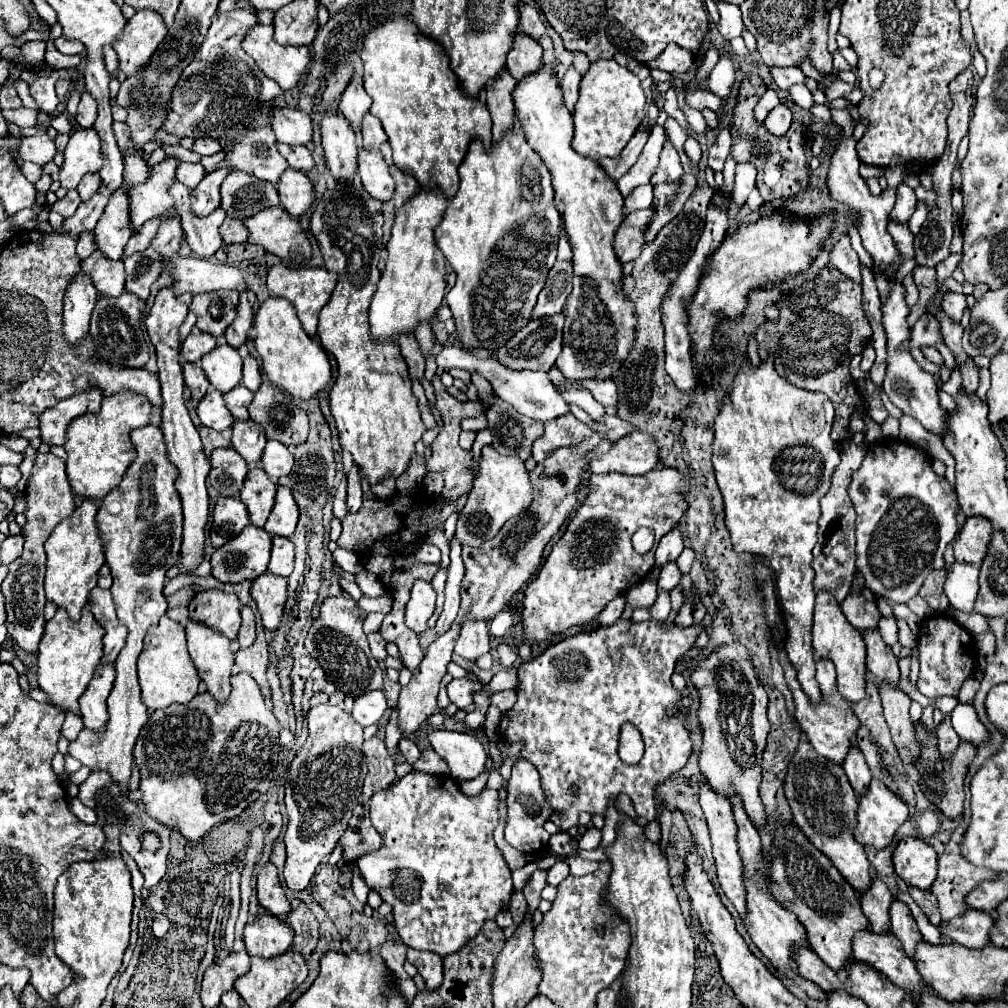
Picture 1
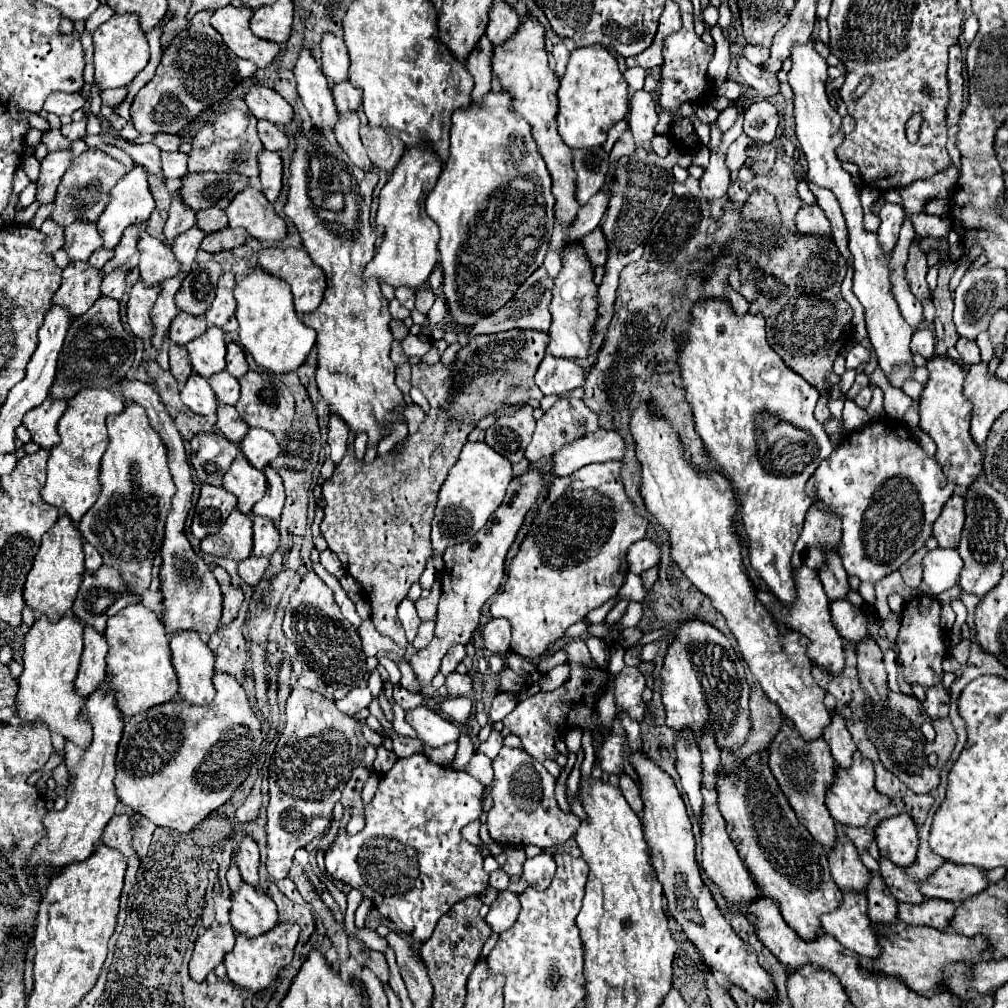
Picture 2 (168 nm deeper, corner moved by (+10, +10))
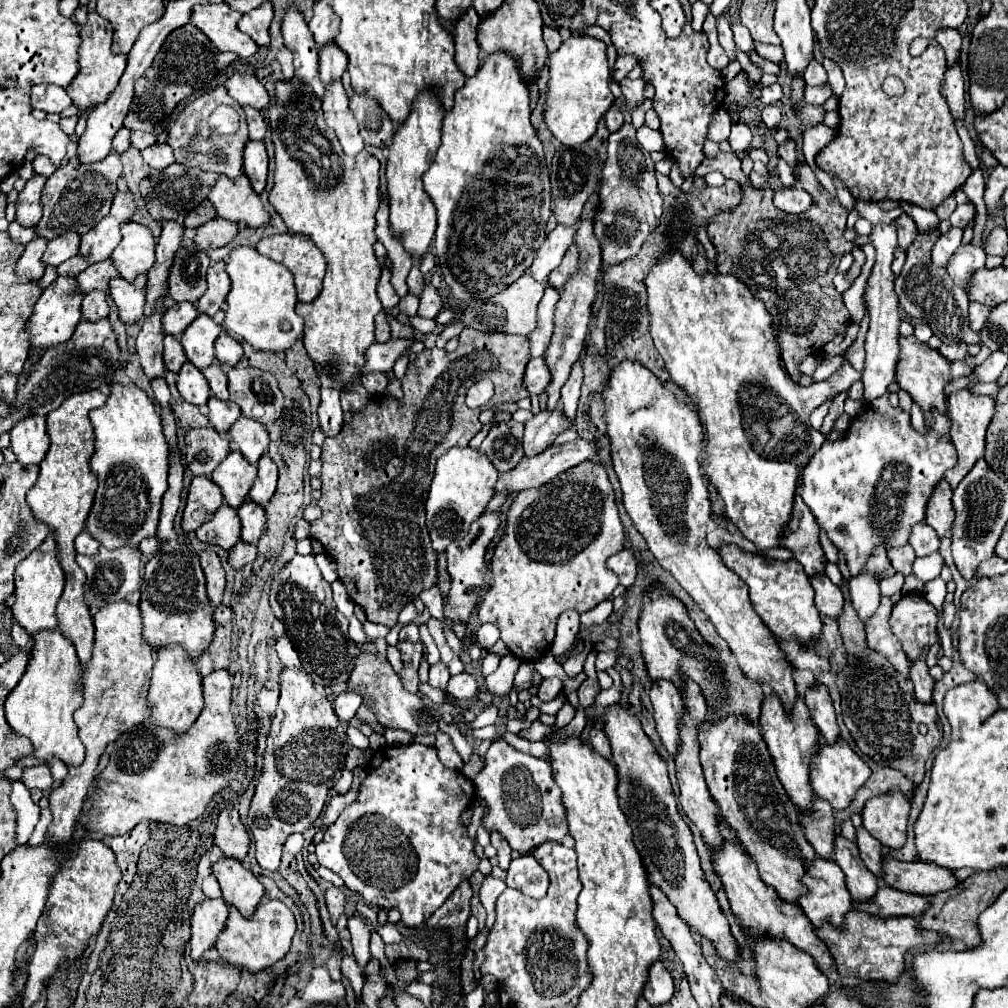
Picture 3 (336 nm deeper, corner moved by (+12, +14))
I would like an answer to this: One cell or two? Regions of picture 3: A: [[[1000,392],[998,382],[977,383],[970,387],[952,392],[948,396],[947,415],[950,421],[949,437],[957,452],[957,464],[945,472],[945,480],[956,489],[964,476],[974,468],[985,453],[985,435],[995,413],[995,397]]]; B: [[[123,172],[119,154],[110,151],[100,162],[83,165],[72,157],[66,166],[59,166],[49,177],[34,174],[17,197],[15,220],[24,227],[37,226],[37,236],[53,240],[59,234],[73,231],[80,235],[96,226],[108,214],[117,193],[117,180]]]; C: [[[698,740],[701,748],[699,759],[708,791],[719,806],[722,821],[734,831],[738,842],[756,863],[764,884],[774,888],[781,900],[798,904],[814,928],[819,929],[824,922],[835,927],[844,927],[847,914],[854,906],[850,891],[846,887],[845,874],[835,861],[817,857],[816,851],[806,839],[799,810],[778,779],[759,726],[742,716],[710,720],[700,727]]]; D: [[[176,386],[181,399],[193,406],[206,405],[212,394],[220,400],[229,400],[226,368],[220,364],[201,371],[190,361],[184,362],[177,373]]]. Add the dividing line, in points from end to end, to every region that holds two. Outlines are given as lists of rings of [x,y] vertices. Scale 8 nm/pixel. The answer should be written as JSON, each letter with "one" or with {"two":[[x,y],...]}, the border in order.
{"A":{"two":[[968,389],[981,394],[994,397]]},"B":{"two":[[48,177],[42,186],[40,196],[42,212],[37,225]]},"C":{"two":[[816,856],[801,877],[806,893],[798,898],[797,903]]},"D":{"two":[[202,371],[201,374],[212,393]]}}

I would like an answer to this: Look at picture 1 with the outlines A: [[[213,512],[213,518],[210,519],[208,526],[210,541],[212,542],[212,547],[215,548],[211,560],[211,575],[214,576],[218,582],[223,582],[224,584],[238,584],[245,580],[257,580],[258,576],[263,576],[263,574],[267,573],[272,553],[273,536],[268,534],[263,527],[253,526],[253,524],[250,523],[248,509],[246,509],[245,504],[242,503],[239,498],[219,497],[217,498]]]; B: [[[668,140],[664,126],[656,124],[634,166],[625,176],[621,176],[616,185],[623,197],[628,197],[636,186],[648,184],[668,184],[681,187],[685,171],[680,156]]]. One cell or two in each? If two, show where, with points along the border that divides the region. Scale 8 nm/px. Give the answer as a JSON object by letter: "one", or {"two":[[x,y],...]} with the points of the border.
{"A":{"two":[[251,523],[248,523],[234,537],[228,539],[215,549]]},"B":{"two":[[668,140],[663,145],[650,181]]}}

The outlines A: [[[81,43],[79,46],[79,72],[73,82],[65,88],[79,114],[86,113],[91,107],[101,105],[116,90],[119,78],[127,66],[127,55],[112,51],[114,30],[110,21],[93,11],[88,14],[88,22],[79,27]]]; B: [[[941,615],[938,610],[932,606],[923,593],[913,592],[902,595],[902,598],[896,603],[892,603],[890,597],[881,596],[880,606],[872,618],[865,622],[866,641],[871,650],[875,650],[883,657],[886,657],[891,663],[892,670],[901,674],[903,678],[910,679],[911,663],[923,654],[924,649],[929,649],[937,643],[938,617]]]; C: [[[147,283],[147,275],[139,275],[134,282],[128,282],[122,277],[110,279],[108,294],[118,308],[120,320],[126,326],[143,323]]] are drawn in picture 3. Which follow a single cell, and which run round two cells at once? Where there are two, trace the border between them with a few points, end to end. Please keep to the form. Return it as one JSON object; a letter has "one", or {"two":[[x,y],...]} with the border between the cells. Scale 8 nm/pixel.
{"A":"one","B":{"two":[[894,604],[888,619],[889,628],[901,643],[903,652],[910,663]]},"C":"one"}

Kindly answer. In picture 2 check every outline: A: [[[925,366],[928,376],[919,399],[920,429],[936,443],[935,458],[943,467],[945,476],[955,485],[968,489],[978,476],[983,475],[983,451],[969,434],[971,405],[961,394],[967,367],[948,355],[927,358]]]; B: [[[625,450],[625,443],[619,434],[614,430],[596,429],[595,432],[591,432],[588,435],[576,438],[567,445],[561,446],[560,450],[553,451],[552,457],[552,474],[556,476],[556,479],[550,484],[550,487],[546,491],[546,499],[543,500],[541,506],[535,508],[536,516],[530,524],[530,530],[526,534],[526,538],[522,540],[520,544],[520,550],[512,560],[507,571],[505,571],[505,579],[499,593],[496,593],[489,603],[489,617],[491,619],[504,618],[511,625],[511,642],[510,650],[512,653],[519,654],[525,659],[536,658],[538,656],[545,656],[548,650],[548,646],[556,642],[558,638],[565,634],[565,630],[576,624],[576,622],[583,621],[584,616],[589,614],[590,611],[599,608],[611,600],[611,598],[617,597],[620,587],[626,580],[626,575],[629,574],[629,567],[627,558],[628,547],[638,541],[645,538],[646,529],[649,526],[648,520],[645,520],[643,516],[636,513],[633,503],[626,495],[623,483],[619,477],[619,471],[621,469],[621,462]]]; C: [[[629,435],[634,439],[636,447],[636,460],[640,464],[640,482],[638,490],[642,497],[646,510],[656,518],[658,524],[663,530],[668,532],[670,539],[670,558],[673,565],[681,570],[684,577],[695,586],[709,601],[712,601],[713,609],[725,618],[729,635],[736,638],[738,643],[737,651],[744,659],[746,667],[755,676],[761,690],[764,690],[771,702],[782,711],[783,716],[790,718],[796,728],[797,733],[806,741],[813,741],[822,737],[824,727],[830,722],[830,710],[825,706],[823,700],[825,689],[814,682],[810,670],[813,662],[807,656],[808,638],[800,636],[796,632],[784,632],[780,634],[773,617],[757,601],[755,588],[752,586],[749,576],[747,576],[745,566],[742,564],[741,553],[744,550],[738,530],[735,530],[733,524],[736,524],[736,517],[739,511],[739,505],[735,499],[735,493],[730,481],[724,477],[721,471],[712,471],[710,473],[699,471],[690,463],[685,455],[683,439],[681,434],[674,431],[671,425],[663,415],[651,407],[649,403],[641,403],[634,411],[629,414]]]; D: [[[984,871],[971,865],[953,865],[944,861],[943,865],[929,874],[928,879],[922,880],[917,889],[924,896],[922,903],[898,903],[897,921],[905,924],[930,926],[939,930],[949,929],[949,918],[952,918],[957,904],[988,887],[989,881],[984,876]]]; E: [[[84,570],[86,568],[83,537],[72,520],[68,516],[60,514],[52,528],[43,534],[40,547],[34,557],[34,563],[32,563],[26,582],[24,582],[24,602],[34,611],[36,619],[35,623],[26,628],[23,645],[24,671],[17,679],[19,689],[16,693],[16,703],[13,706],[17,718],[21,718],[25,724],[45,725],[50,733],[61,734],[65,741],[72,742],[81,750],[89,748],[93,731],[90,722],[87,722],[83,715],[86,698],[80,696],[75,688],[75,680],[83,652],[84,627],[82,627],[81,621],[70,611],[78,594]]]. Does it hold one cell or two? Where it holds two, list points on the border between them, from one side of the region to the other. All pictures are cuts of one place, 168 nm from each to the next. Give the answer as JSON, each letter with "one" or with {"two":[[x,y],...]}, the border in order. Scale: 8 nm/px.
{"A":"one","B":{"two":[[618,461],[588,463],[569,475],[556,477]]},"C":"one","D":{"two":[[925,899],[938,898],[951,901],[956,905]]},"E":{"two":[[69,612],[56,622],[50,622],[42,615],[36,616]]}}

